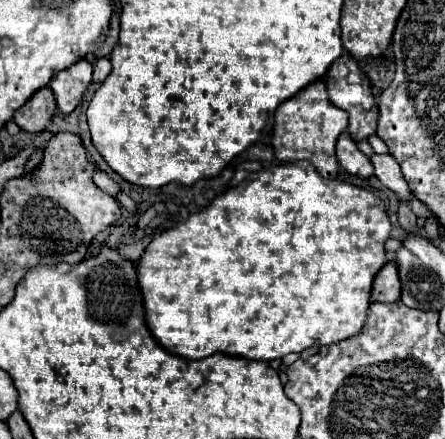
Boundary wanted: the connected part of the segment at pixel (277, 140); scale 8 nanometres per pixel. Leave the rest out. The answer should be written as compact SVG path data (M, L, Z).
M318 79L276 109L272 145L280 161L308 161L322 177L336 177L340 167L336 161L334 147L336 139L346 131L346 127L348 127L346 111L330 103L326 95L326 85L322 79Z

